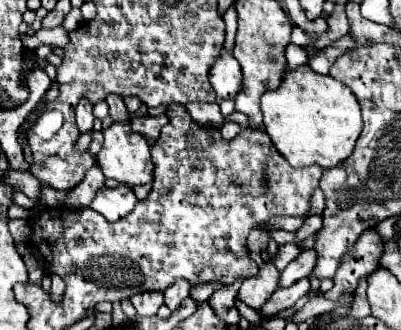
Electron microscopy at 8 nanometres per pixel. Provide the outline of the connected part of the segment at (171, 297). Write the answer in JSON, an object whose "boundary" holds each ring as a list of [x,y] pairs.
{"boundary":[[[180,279],[180,281],[176,281],[176,283],[172,283],[166,291],[164,291],[164,303],[174,311],[174,309],[178,309],[178,305],[182,303],[182,299],[186,299],[188,297],[188,293],[190,293],[190,289],[192,289],[192,285],[188,285],[188,281],[184,281],[184,279]]]}

